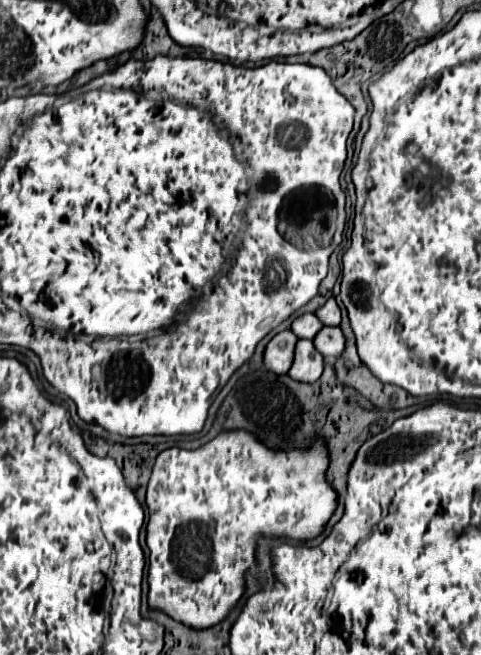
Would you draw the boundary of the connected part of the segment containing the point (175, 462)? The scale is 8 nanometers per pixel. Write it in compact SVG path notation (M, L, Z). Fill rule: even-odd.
M222 432L208 444L196 448L196 450L184 450L184 448L170 448L158 454L152 470L152 478L148 482L148 494L146 504L150 512L150 520L146 526L146 544L150 550L150 570L148 570L148 604L152 608L158 608L166 612L168 616L174 616L174 620L190 624L192 628L210 628L218 624L238 602L238 598L244 592L244 572L254 564L254 538L258 534L262 536L290 536L294 540L310 540L318 536L324 530L324 524L330 520L332 512L336 510L336 492L326 484L324 478L326 472L326 452L318 448L318 452L272 452L264 448L250 432Z

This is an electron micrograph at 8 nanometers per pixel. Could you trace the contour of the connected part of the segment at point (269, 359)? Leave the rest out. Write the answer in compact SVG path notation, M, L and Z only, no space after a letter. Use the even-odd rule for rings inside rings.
M284 330L276 334L264 352L264 366L274 374L288 374L290 364L294 362L294 350L296 350L298 336L292 330Z

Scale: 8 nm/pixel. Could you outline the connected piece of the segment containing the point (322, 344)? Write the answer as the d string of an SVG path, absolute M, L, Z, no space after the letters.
M324 326L322 332L318 332L318 338L314 338L314 346L324 358L336 360L344 354L346 338L344 338L340 328L326 328Z

